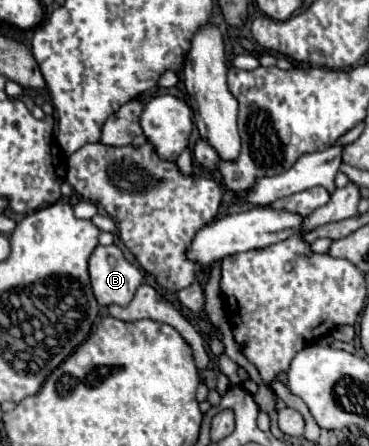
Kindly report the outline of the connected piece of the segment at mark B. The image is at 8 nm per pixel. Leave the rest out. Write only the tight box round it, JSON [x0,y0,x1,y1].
[90,245,142,305]

